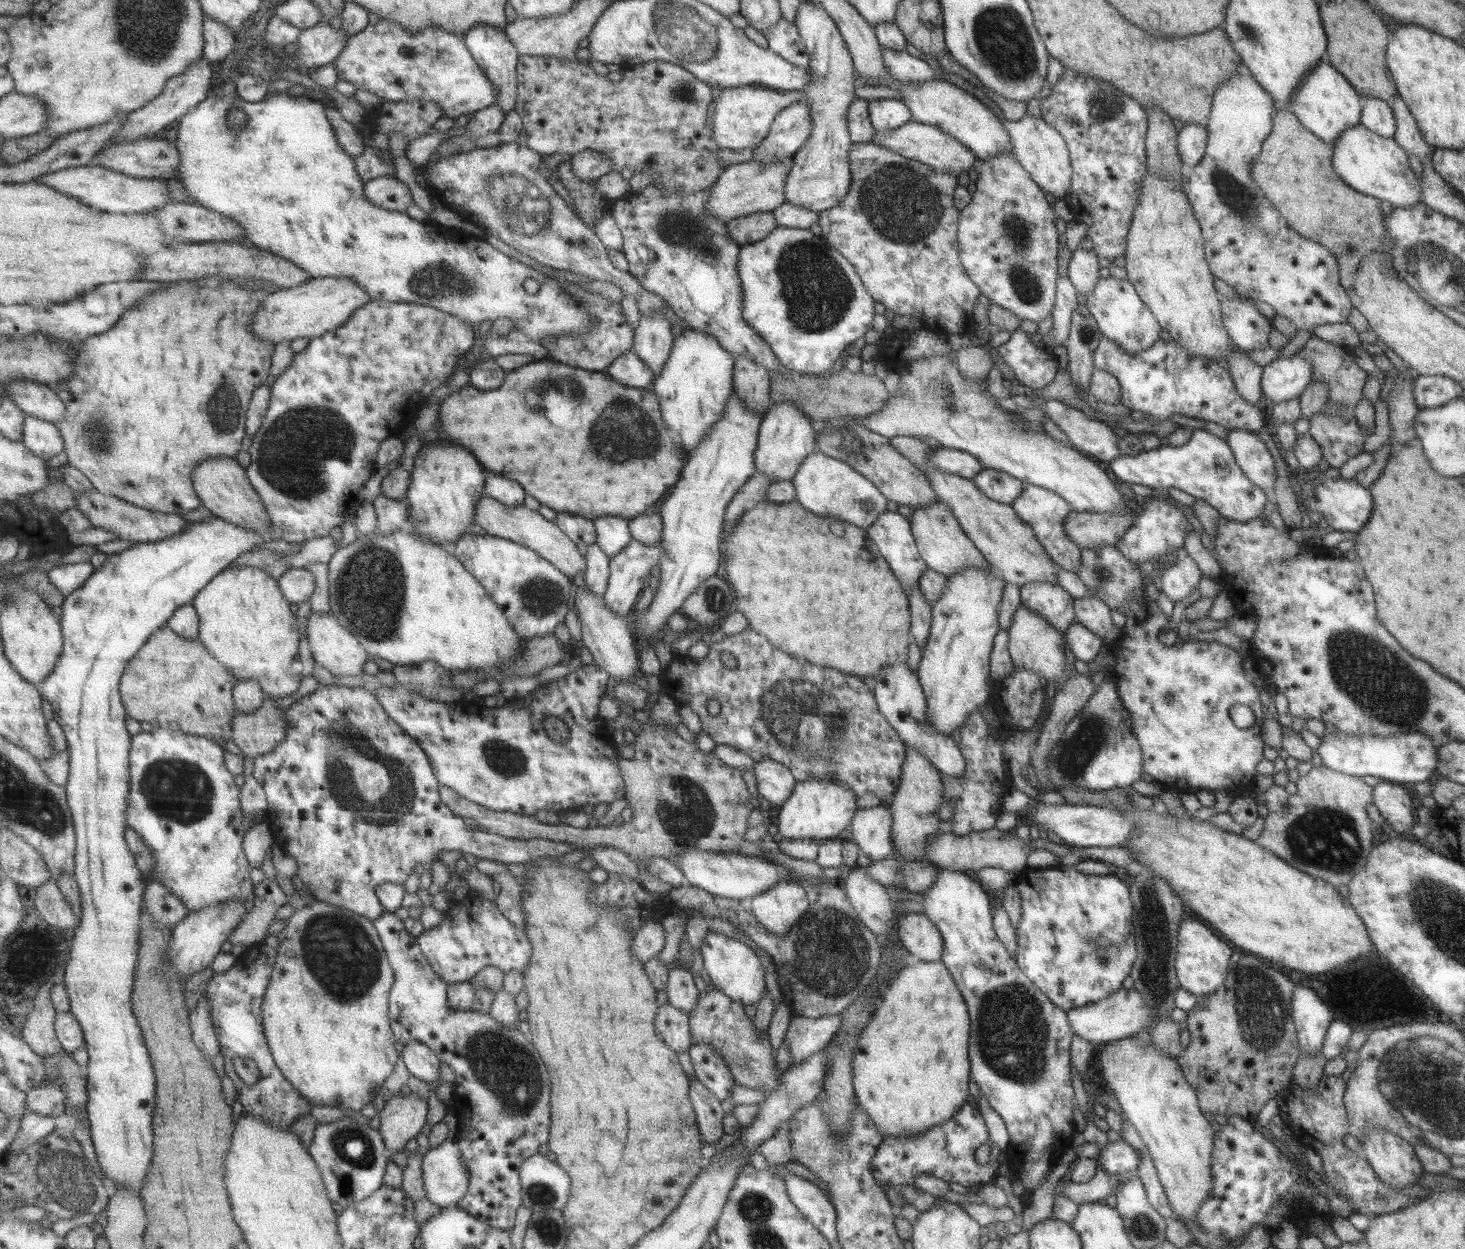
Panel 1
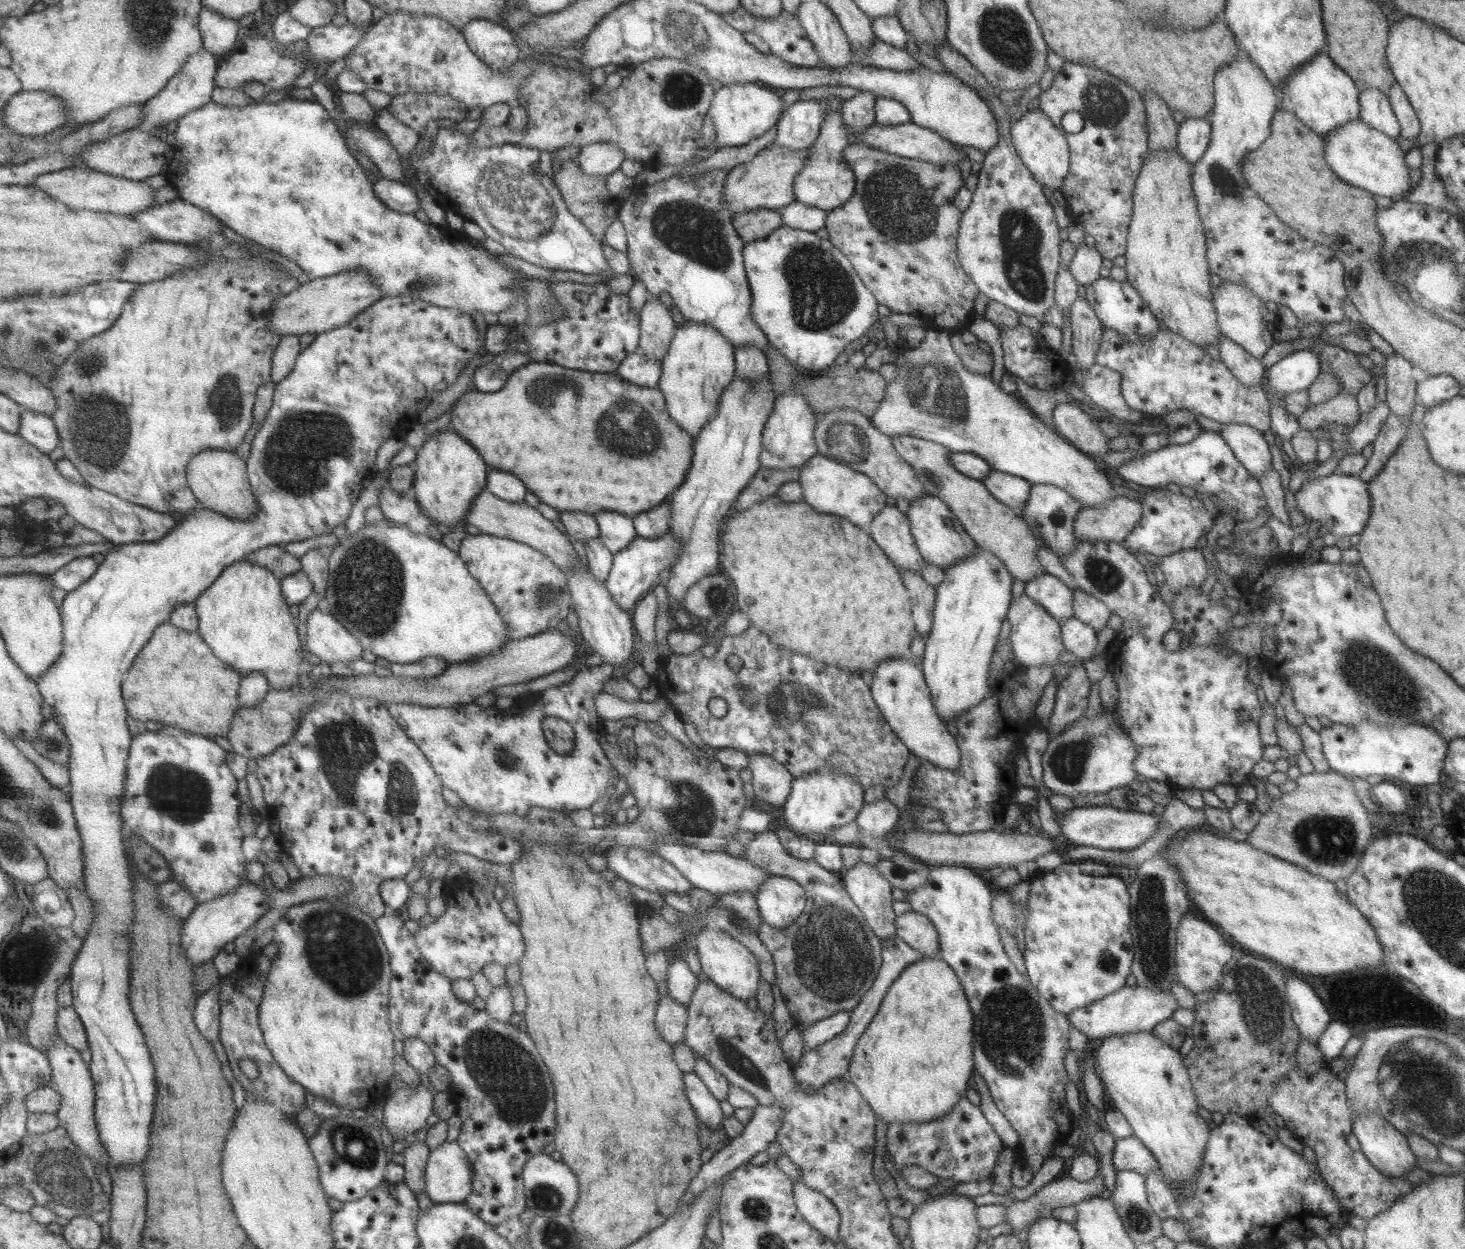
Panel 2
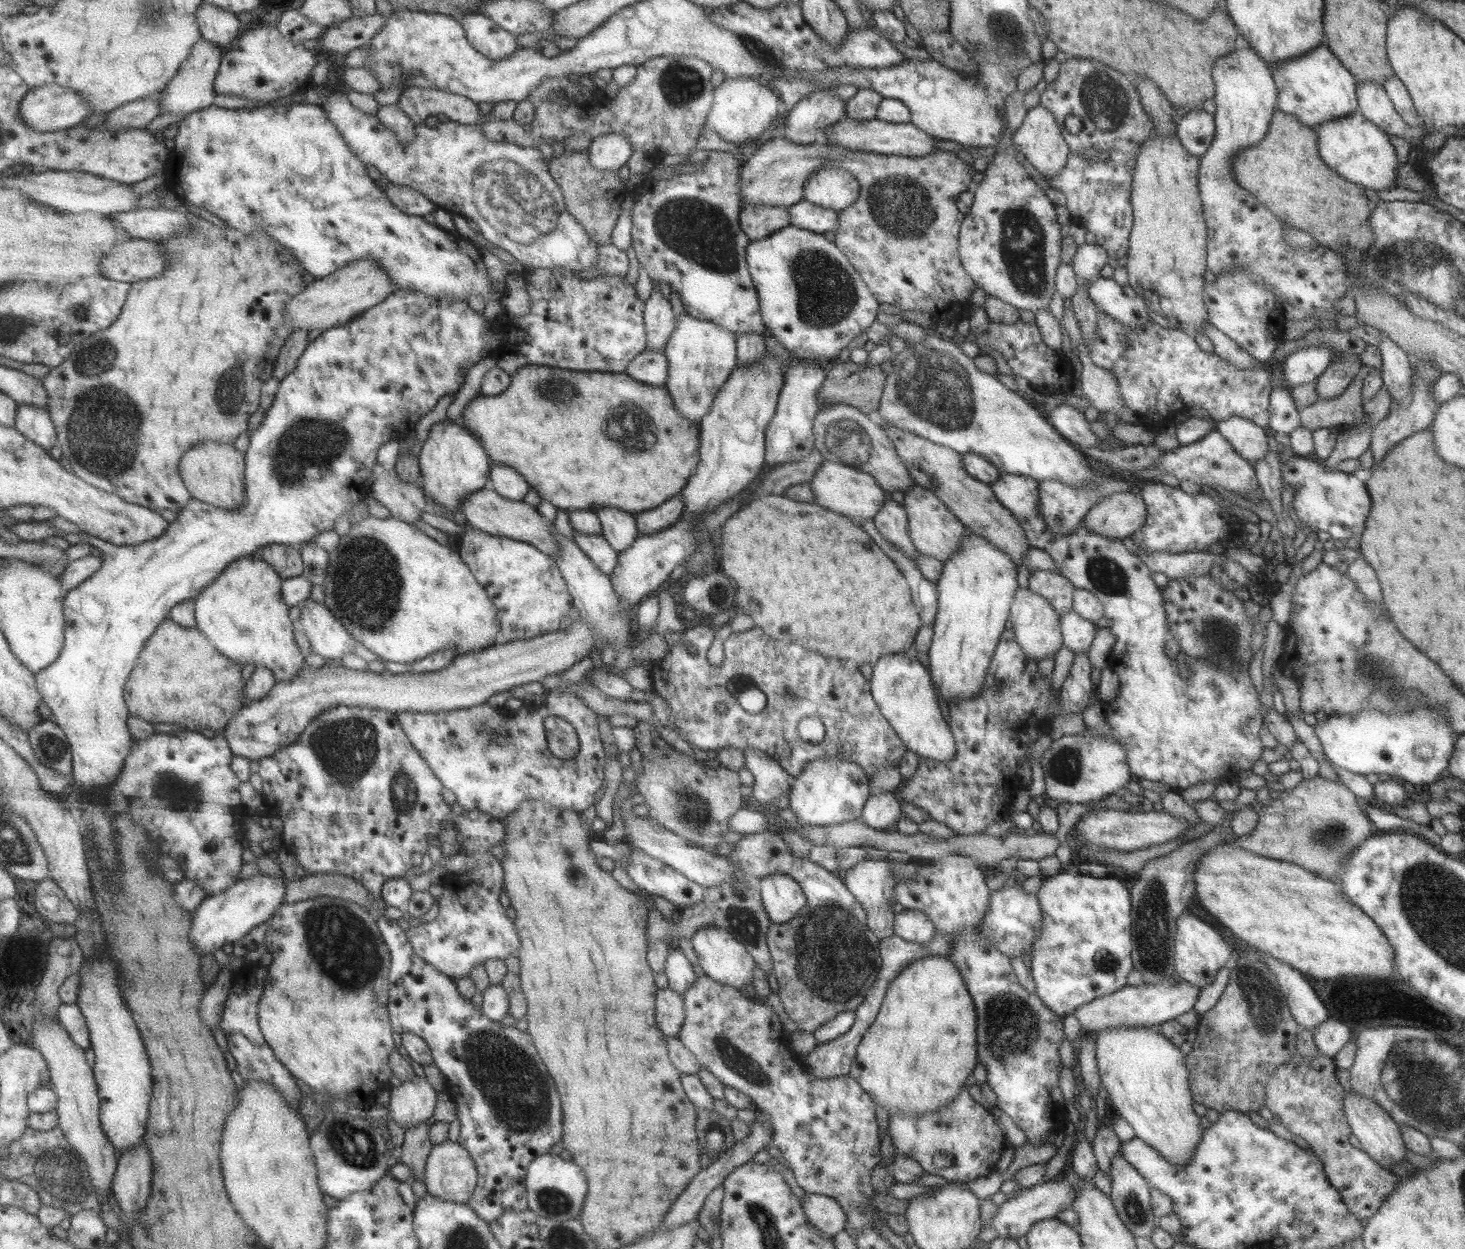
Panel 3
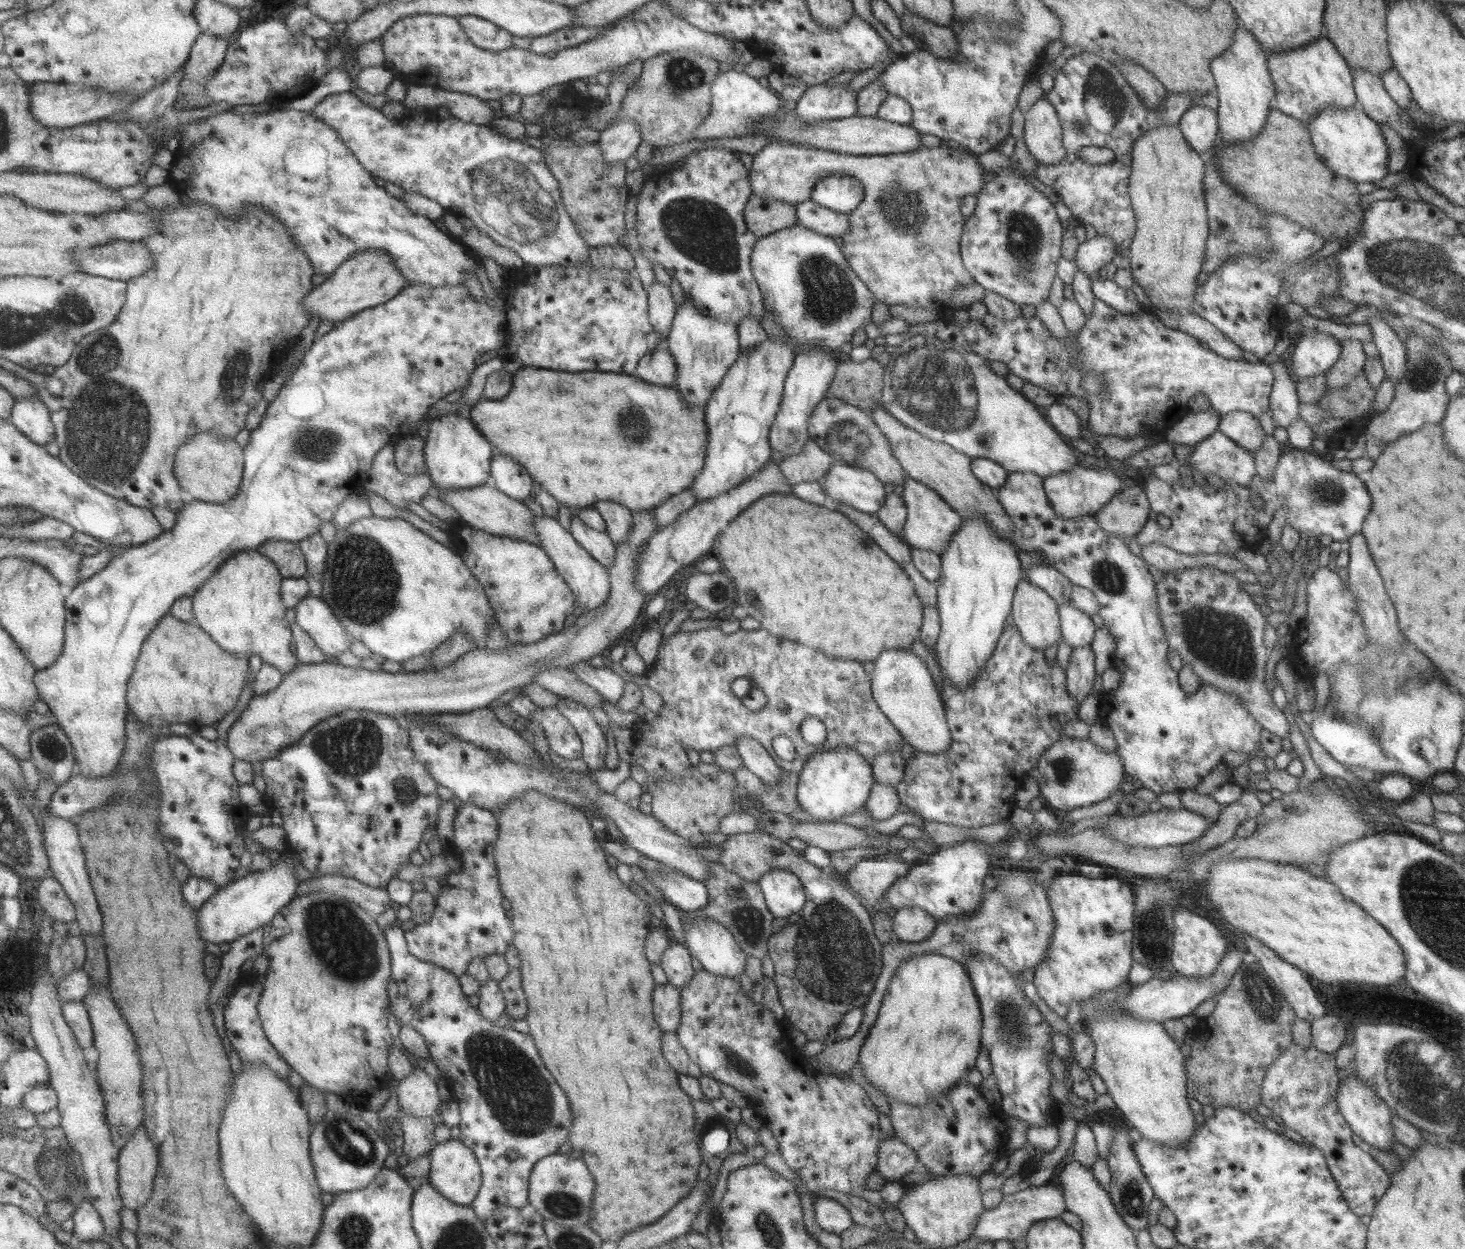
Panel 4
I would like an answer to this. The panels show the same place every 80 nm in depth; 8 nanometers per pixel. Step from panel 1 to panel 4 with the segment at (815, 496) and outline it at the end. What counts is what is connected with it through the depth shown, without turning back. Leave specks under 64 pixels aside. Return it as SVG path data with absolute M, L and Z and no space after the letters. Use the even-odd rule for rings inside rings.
M835 462L827 469L827 473L819 483L822 491L826 494L829 505L842 502L842 504L852 506L855 510L865 514L876 513L884 505L885 488L869 470Z

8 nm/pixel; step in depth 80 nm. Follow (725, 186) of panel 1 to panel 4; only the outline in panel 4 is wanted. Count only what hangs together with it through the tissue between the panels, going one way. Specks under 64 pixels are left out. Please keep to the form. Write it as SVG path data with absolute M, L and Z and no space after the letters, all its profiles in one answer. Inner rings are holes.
M768 142L752 155L748 172L750 196L796 205L809 200L813 185L820 178L847 175L856 178L863 187L863 199L854 211L847 214L849 232L841 236L840 251L853 273L863 281L875 302L935 310L939 317L953 293L973 283L963 267L959 242L964 218L958 204L965 195L975 195L985 184L981 177L985 170L977 163L977 154L957 151L945 144L939 147L921 147L911 152L883 155L857 155L834 153L830 150L786 142Z

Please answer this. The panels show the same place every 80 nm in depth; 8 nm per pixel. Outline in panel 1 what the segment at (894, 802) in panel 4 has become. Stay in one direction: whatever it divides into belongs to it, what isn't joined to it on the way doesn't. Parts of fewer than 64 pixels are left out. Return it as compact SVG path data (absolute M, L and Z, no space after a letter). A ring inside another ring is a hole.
M887 802L873 808L857 809L851 818L847 837L857 843L871 862L889 858L894 854L890 841L891 822Z

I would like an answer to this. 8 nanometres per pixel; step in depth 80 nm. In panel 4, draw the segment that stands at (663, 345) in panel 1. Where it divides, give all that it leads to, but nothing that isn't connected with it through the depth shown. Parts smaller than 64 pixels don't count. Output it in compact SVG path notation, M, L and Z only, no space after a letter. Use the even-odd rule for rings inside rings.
M655 279L646 289L648 296L648 321L653 327L653 333L666 341L675 314L675 304L671 299L669 287L658 283Z

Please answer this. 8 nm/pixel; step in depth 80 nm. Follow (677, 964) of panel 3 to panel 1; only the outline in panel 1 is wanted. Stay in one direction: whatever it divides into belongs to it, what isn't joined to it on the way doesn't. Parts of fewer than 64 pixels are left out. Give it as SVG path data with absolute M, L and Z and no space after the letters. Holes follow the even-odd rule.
M675 963L669 966L664 991L667 994L668 1004L673 1008L689 1013L696 1005L698 991L693 984L693 976L689 969L680 968Z

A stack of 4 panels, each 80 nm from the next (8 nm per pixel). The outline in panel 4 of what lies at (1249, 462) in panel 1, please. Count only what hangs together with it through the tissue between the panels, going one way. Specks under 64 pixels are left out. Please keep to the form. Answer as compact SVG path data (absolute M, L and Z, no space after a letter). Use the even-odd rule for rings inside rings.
M1237 410L1224 414L1219 419L1216 430L1254 456L1264 441L1265 434L1261 428L1252 414Z

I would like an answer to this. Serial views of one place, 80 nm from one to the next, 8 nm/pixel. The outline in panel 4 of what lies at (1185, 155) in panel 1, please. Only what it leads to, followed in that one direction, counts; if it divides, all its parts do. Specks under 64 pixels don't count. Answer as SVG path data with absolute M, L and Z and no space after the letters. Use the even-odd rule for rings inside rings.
M1189 107L1178 119L1178 129L1197 153L1209 153L1218 138L1216 112L1207 107Z

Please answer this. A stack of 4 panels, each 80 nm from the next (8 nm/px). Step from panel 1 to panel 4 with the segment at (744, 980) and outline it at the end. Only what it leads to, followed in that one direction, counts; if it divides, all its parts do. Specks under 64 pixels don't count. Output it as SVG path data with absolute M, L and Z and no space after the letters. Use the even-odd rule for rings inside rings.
M696 916L694 920L690 920L690 922L686 924L686 928L683 928L683 930L687 949L691 957L699 961L702 970L710 972L715 976L728 976L729 978L737 979L739 974L744 972L747 955L739 948L731 932L724 926L721 926L721 924L710 918Z

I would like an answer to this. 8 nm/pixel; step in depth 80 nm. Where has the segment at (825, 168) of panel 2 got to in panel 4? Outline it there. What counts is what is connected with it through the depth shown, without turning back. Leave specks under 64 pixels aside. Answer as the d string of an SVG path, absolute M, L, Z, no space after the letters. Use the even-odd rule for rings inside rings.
M831 175L820 178L809 193L809 200L822 208L837 213L849 214L862 201L862 184L847 175Z

